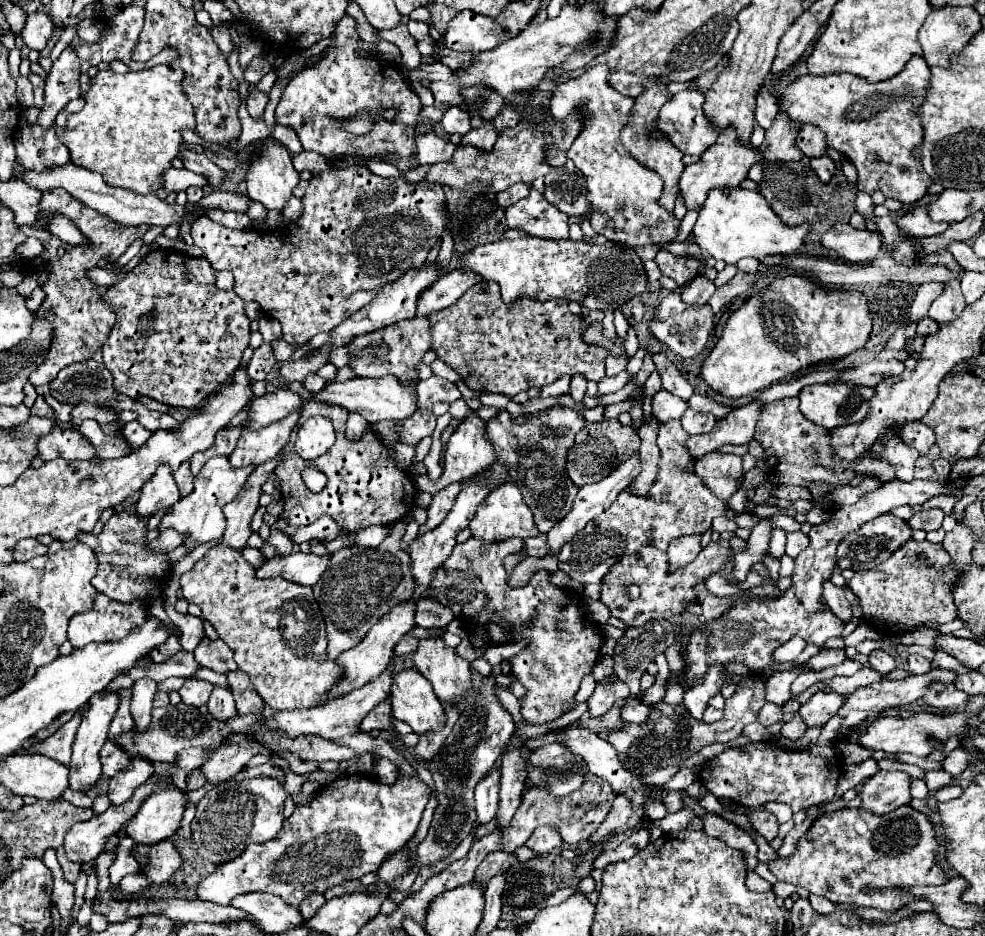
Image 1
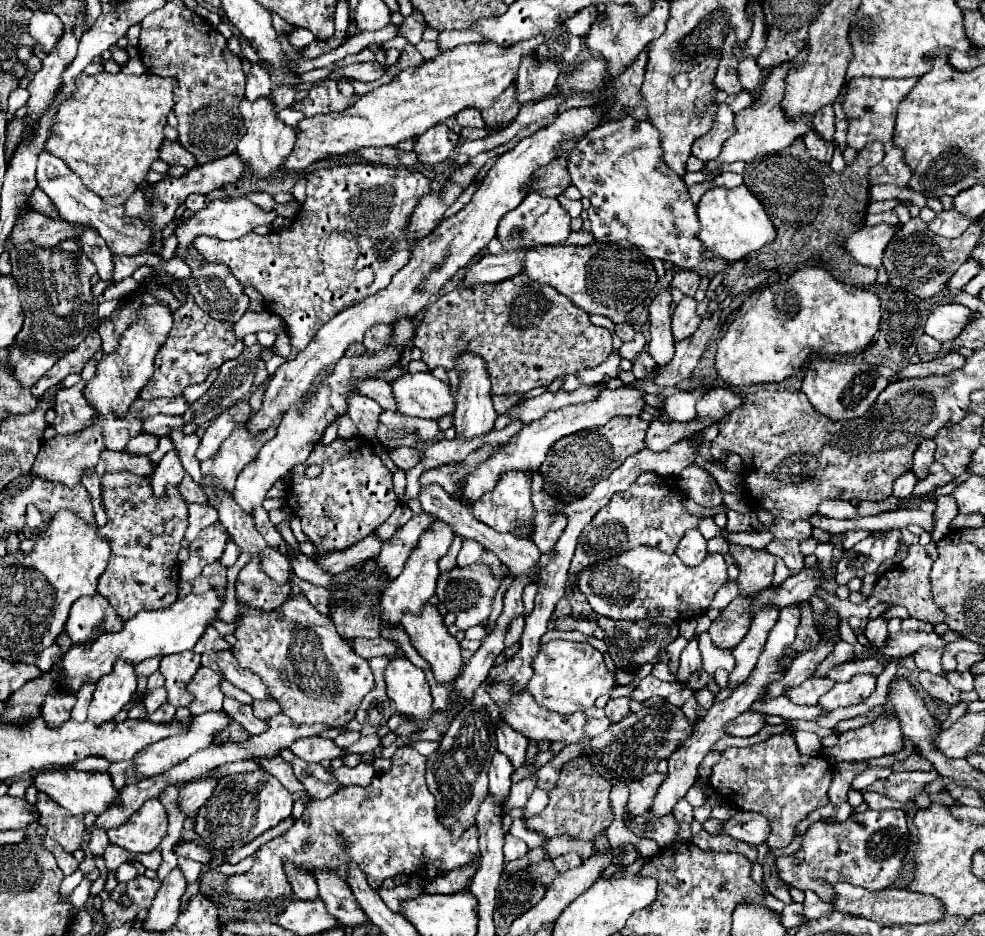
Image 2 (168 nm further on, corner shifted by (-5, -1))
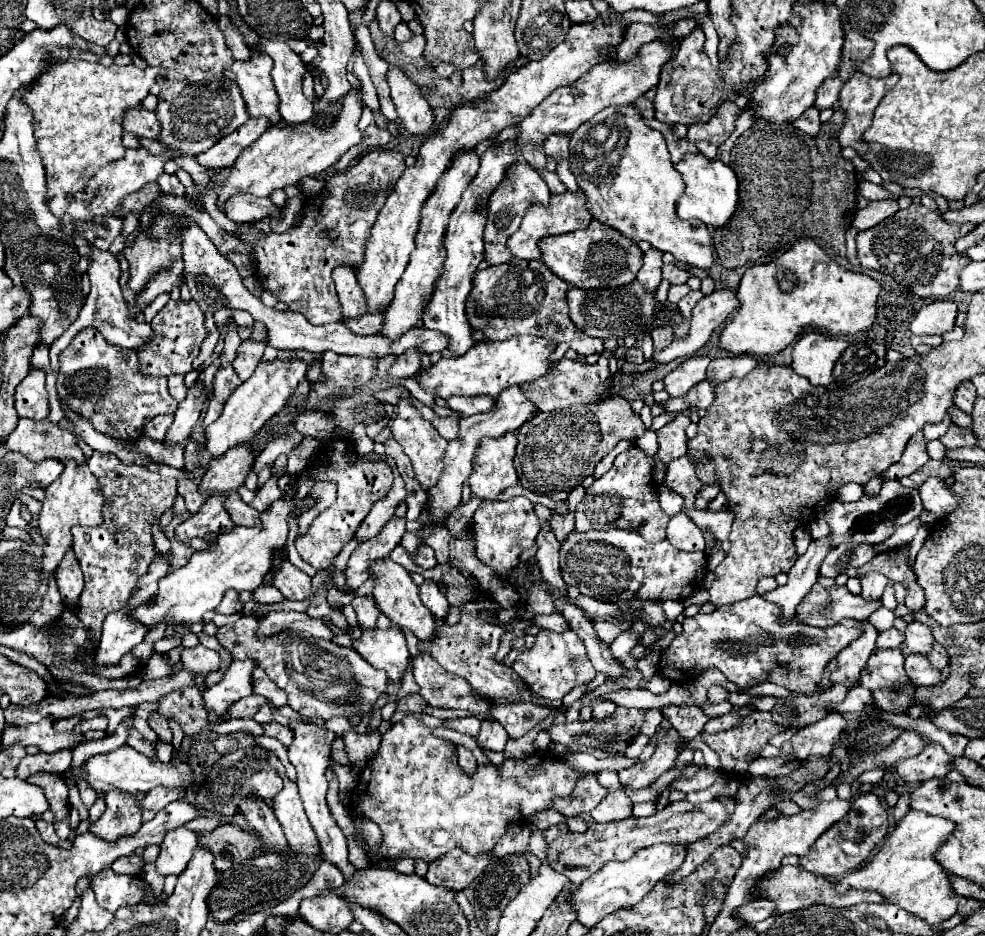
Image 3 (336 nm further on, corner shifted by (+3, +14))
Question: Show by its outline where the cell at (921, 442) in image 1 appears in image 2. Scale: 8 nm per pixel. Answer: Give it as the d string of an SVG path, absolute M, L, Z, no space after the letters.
M928 439L928 441L922 441L920 447L916 449L916 455L914 455L914 467L912 467L912 473L916 475L916 479L926 479L928 477L928 467L930 463L934 461L934 439Z

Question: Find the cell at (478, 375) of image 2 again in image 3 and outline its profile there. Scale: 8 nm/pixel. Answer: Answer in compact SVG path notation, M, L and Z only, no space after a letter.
M512 140L502 142L498 148L488 148L480 156L480 168L466 192L462 194L460 204L454 208L450 216L450 224L446 228L444 236L444 248L446 248L446 262L444 262L444 274L436 282L436 292L424 312L424 326L432 328L444 336L448 336L448 350L462 356L468 352L468 348L476 346L472 340L472 326L468 324L466 312L464 312L464 302L466 296L472 290L472 274L476 272L478 264L484 258L484 242L482 242L482 232L486 224L486 212L488 212L488 198L494 190L494 186L502 180L504 170L516 160L516 148Z

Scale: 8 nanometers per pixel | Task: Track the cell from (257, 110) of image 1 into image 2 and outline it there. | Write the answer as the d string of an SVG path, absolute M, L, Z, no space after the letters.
M252 63L252 69L248 71L248 77L246 77L246 97L250 101L256 101L258 97L264 97L270 93L272 93L272 83L268 79L268 71L260 63Z

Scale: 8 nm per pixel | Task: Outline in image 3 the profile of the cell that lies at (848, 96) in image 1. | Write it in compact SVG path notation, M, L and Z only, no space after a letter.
M856 72L850 80L844 82L844 88L838 98L840 108L846 116L844 126L840 130L842 146L852 146L858 156L864 156L868 152L868 142L862 136L872 122L876 106L880 104L884 94L896 86L896 82L896 72L886 78L872 78L862 72Z

